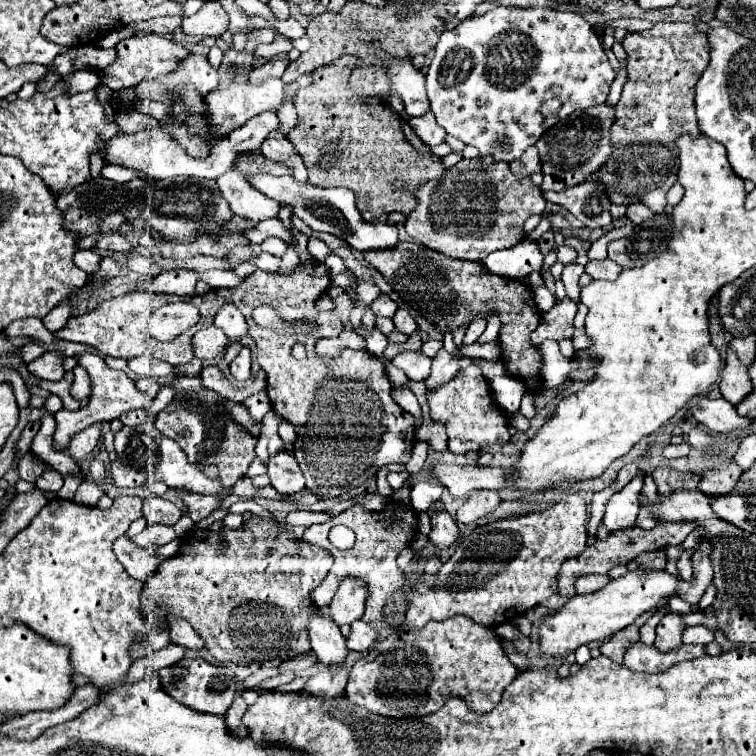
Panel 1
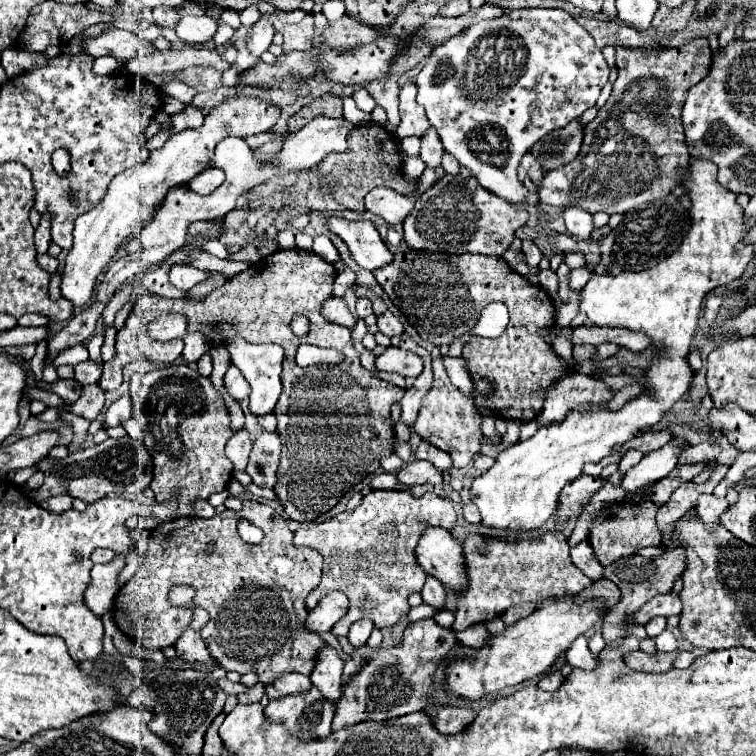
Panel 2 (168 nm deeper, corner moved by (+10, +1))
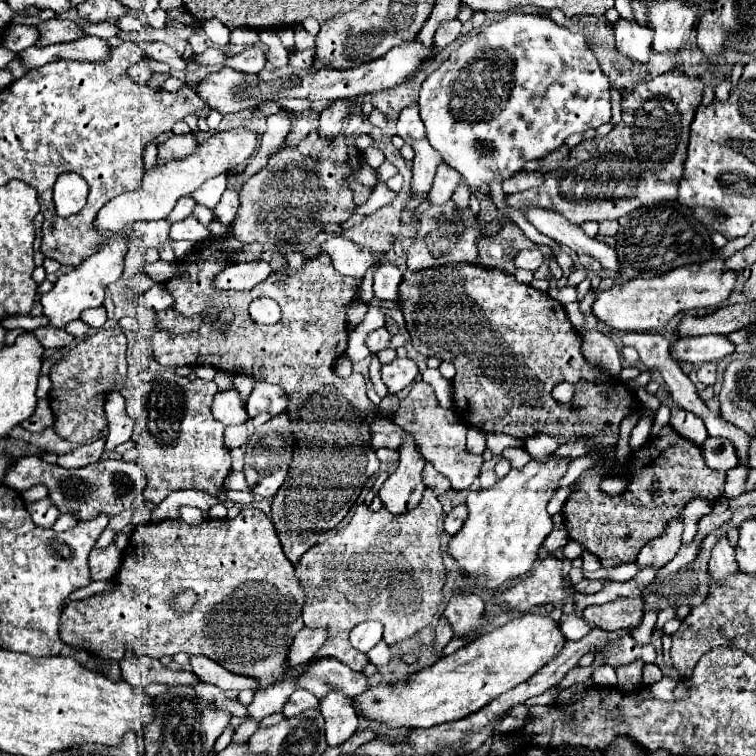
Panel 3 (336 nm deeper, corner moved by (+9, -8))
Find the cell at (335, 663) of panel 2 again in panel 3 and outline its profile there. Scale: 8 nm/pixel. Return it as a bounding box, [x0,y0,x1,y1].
[319,691,357,745]

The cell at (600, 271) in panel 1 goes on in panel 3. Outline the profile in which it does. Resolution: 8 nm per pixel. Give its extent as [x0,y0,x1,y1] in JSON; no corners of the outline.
[547,287,577,305]

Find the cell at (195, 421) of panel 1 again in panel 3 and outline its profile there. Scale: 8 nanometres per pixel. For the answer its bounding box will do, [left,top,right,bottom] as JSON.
[131,373,231,503]

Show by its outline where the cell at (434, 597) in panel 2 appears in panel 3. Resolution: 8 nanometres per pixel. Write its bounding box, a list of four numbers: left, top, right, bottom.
[435,615,453,649]

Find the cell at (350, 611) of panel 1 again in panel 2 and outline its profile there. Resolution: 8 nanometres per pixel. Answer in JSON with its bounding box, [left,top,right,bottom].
[304,592,348,634]

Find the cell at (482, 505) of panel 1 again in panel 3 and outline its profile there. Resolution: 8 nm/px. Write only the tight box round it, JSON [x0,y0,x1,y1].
[445,505,467,535]

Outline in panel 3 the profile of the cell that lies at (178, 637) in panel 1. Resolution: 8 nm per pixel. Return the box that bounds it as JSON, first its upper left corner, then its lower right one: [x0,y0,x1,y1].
[191,655,257,691]

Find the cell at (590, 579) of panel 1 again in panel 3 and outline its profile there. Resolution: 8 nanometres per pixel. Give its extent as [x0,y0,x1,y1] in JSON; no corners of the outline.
[581,597,643,631]

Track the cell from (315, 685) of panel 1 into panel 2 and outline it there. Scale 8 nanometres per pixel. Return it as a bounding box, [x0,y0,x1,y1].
[264,686,332,742]

